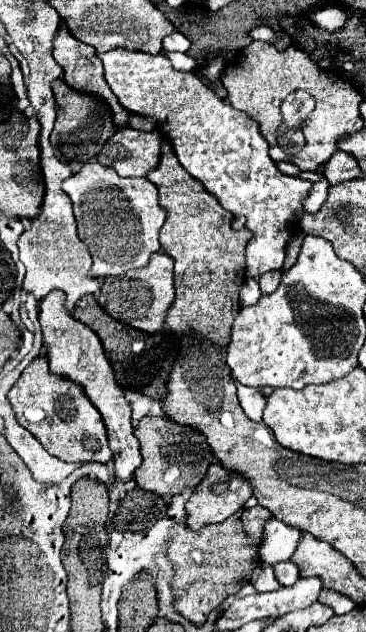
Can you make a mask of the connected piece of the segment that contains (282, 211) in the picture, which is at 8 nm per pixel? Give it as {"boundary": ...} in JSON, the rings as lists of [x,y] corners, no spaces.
{"boundary":[[[114,48],[104,54],[98,54],[98,58],[104,64],[106,82],[120,100],[120,104],[130,112],[154,118],[156,124],[160,124],[160,132],[164,132],[170,138],[174,154],[178,156],[182,168],[194,178],[198,178],[204,184],[204,188],[210,194],[214,194],[228,212],[246,216],[246,228],[254,232],[254,238],[246,246],[246,276],[256,278],[264,272],[280,270],[284,262],[286,244],[292,238],[292,234],[298,232],[298,220],[304,214],[302,200],[308,196],[312,184],[302,178],[282,174],[268,156],[268,142],[260,134],[258,124],[248,114],[242,114],[240,110],[220,100],[214,94],[214,90],[210,90],[196,74],[174,70],[164,54],[150,56],[140,50],[134,52]]]}

